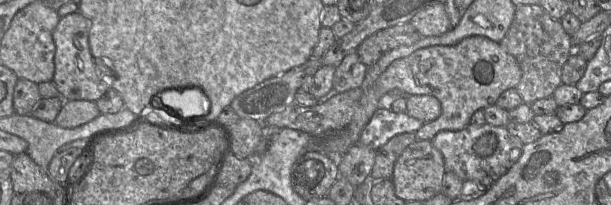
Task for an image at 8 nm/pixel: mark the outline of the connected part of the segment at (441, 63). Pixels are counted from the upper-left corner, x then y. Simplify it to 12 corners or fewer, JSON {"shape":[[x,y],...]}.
{"shape":[[469,36],[393,61],[351,122],[311,138],[340,158],[388,96],[432,95],[417,141],[459,131],[522,77],[499,43]]}

